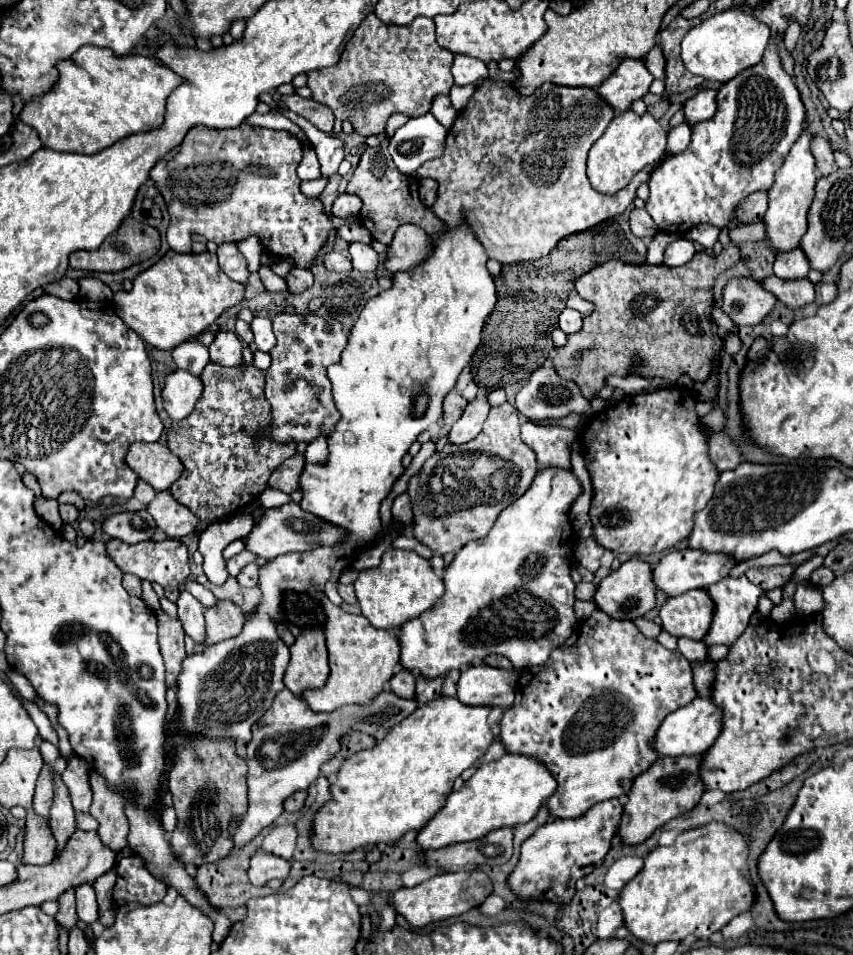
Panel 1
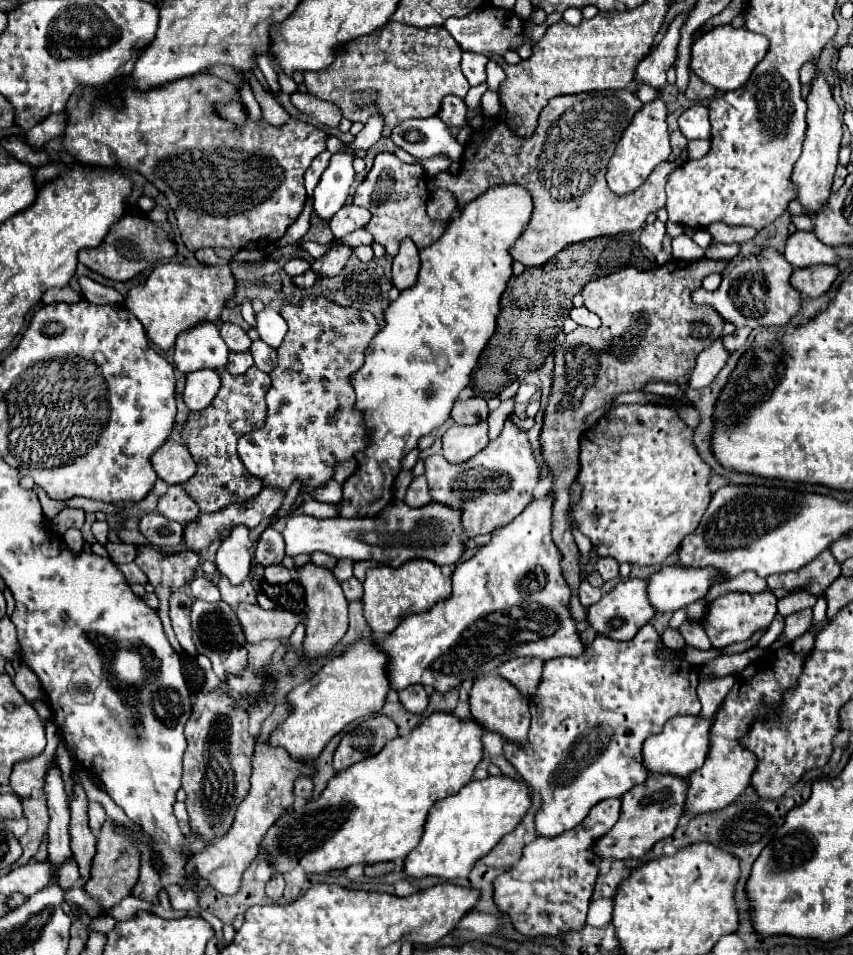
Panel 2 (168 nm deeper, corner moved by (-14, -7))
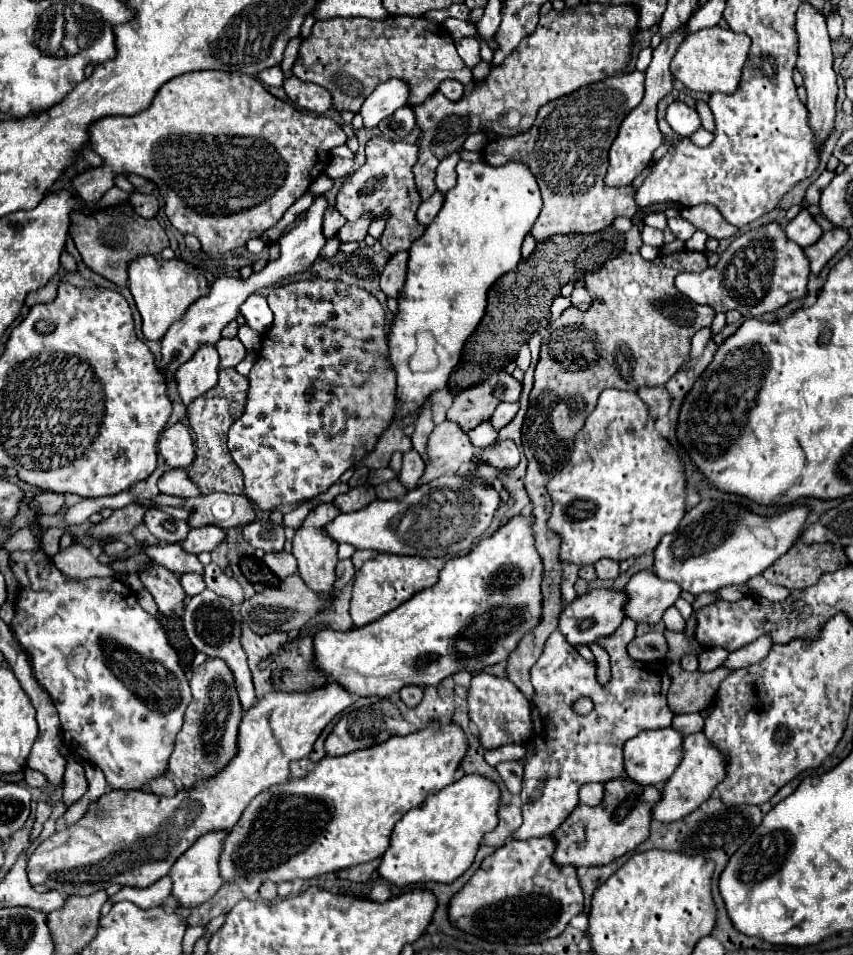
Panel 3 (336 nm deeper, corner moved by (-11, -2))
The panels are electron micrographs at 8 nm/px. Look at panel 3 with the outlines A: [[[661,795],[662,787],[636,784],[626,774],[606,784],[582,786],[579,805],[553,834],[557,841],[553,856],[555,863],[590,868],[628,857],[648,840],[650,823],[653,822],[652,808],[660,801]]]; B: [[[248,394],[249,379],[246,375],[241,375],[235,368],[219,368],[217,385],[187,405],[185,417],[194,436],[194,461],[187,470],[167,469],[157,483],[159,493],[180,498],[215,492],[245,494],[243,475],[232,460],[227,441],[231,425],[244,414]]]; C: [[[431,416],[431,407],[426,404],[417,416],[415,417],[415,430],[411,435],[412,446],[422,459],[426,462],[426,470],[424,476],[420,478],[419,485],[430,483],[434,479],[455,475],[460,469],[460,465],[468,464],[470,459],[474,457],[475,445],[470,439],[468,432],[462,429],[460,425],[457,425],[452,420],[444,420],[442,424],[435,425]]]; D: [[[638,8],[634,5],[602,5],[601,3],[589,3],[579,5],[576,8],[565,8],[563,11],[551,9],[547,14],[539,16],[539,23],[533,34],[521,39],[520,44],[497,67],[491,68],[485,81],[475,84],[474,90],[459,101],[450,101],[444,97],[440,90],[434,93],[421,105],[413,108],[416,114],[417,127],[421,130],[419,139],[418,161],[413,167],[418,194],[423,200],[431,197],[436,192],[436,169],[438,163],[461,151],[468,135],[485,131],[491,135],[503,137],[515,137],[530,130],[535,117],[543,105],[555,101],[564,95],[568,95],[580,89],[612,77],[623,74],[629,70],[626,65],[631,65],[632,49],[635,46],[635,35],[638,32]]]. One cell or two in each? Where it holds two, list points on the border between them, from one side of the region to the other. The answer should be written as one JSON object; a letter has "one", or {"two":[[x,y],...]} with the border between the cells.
{"A":{"two":[[604,784],[603,798],[596,806],[579,804]]},"B":{"two":[[187,470],[188,478],[199,493]]},"C":{"two":[[435,425],[427,439],[426,453],[428,460],[426,463]]},"D":"one"}

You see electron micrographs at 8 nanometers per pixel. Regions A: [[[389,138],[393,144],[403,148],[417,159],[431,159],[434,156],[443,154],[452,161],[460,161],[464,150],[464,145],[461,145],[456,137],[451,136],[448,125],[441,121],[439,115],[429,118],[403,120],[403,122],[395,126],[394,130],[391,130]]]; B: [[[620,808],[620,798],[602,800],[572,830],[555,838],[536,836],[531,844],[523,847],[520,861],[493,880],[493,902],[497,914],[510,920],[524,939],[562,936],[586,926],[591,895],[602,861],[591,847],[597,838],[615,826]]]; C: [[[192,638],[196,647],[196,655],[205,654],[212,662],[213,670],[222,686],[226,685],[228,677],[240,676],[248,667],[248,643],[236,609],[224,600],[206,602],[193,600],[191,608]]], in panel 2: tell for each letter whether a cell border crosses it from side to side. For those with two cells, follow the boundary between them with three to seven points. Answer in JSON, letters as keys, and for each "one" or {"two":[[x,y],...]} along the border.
{"A":"one","B":"one","C":"one"}

